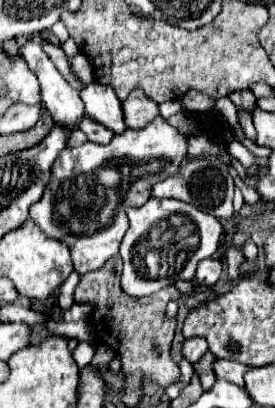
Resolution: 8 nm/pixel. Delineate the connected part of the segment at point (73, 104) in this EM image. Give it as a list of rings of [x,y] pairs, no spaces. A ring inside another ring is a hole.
[[[26,40],[20,46],[20,56],[28,62],[30,70],[36,72],[42,90],[42,102],[48,108],[56,124],[78,126],[84,118],[84,104],[80,94],[66,84],[64,76],[54,68],[48,54],[42,50],[38,40]]]

